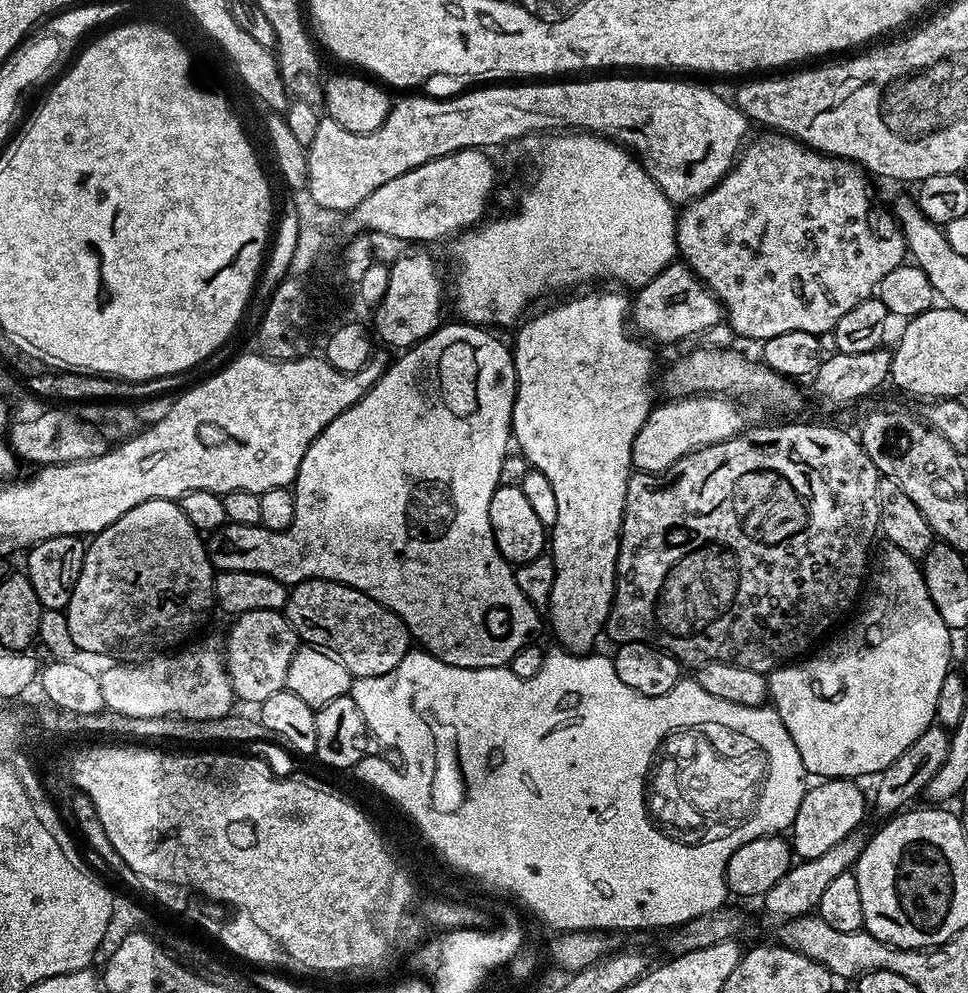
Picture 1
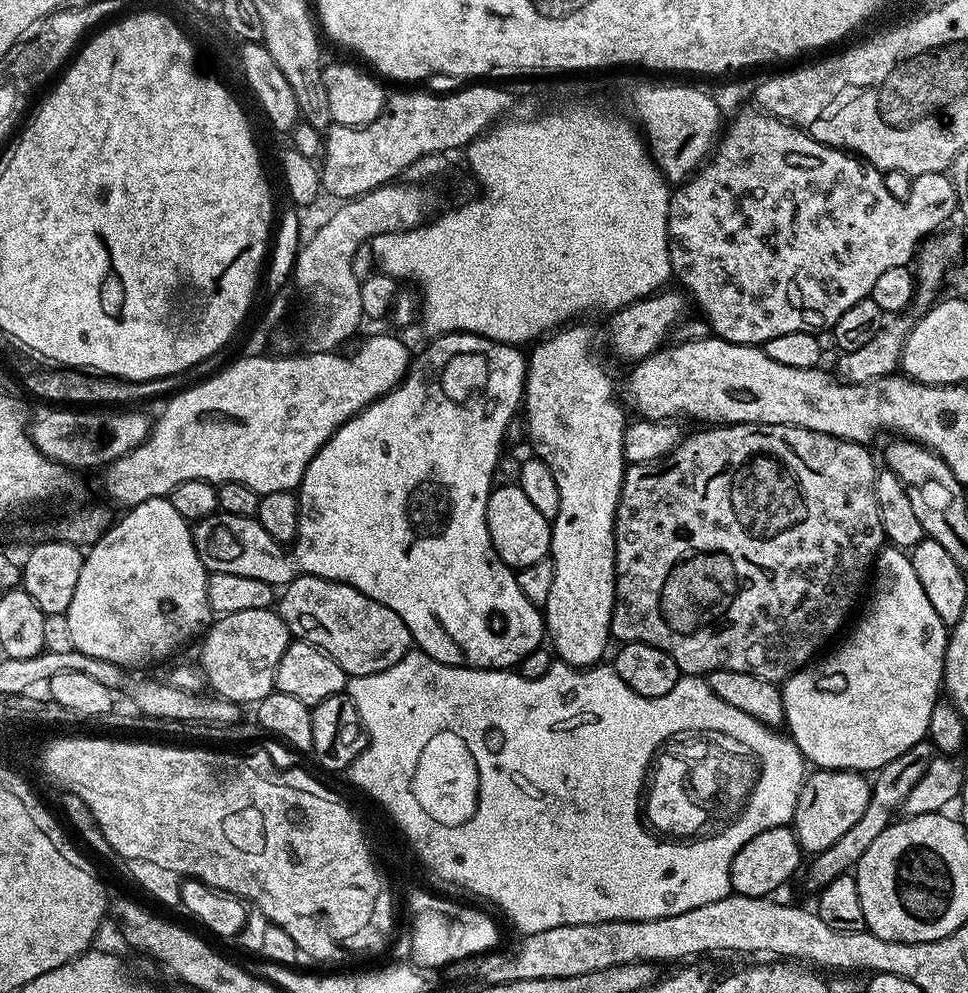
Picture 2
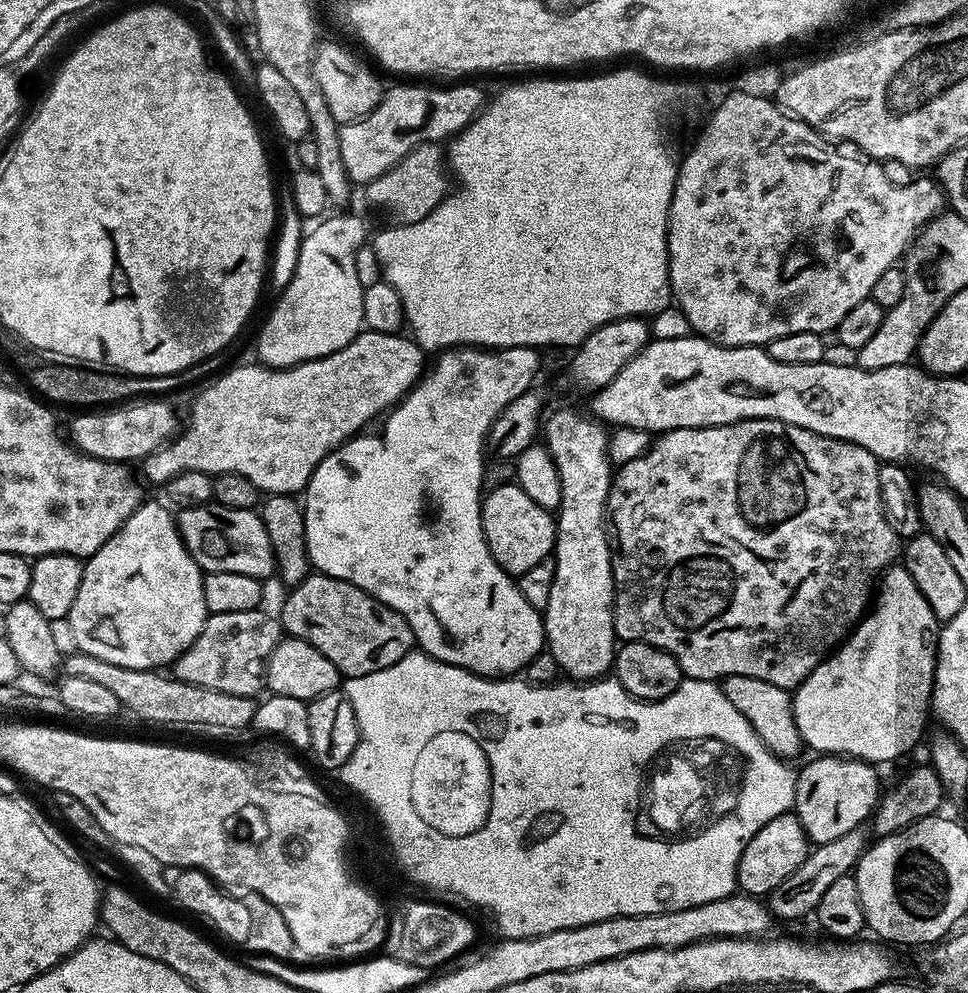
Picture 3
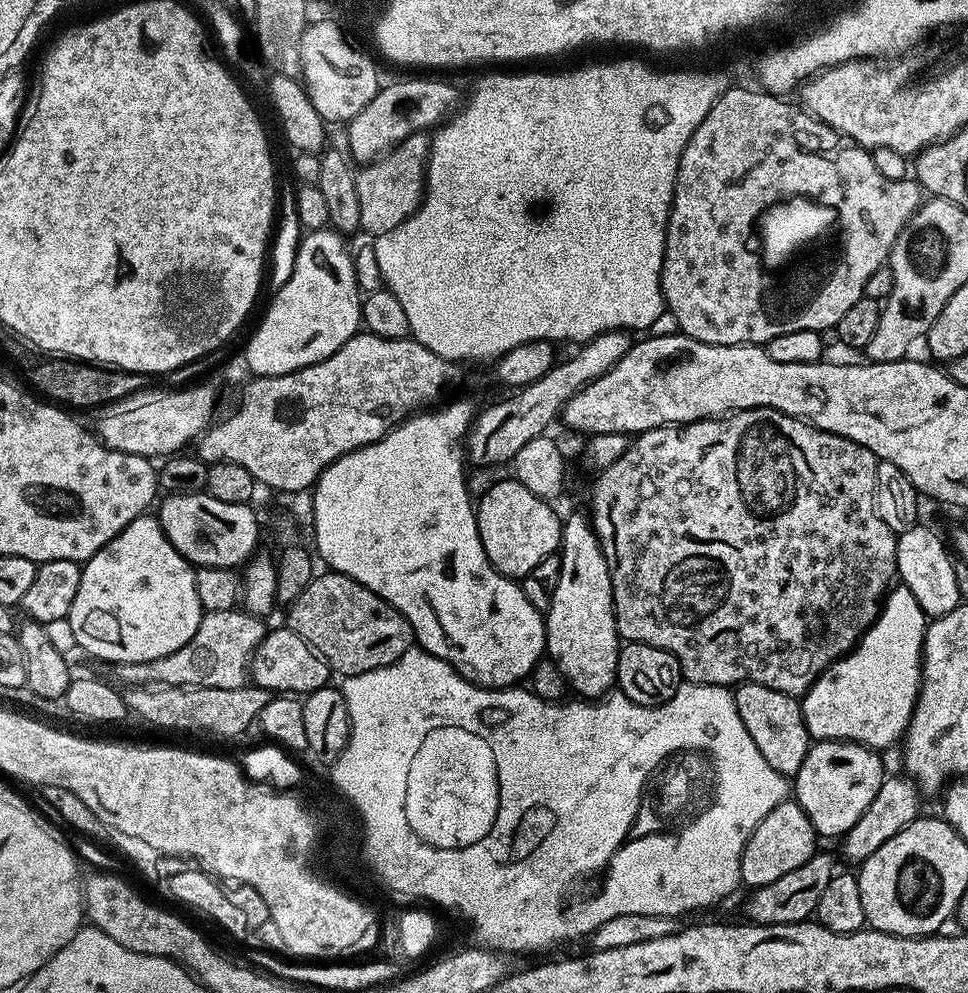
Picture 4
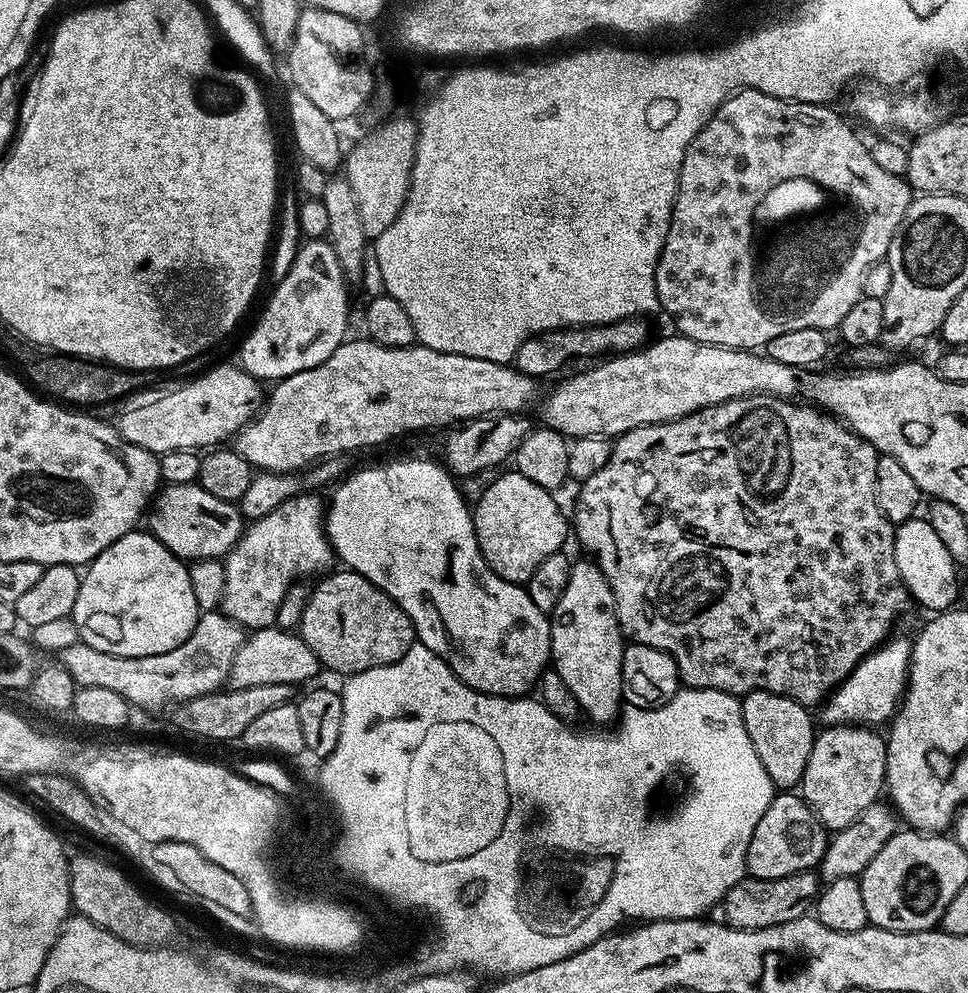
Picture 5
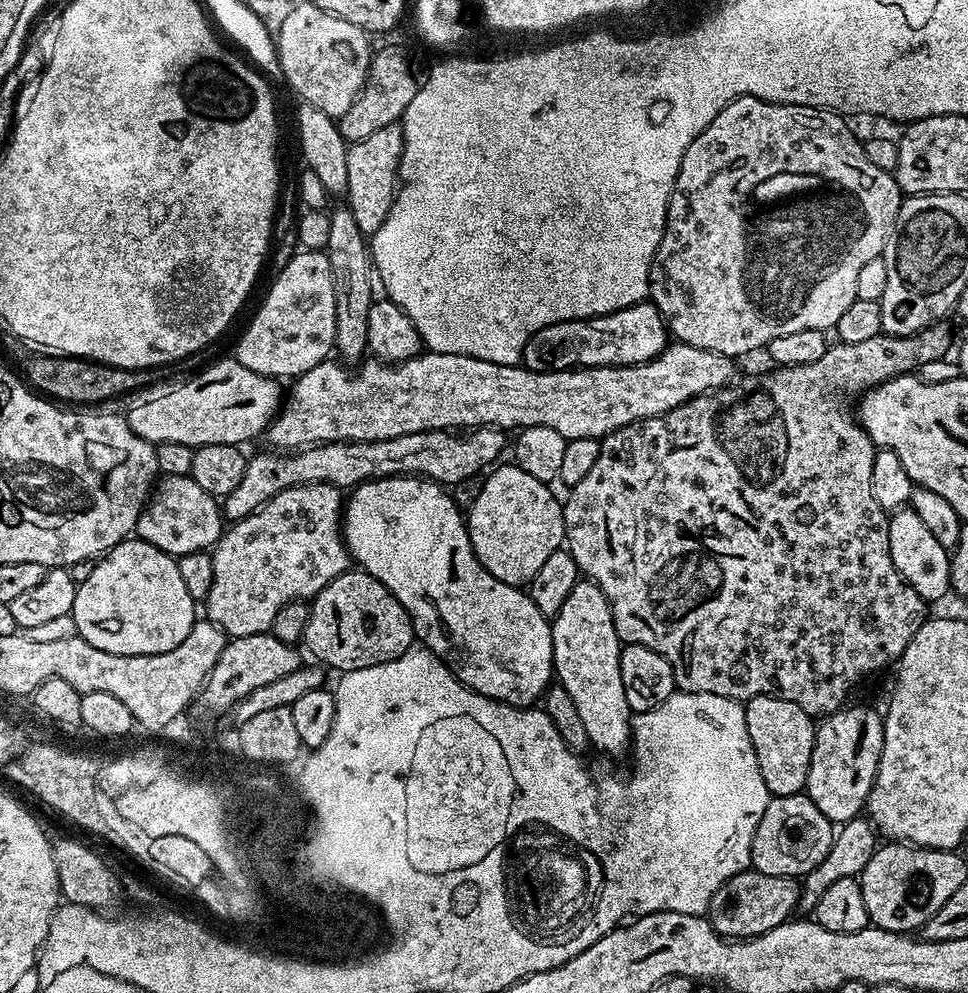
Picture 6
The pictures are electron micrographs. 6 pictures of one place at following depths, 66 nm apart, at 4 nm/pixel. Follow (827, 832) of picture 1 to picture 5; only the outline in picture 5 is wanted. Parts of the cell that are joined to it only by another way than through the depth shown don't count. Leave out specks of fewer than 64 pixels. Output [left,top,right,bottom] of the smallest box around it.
[802,724,888,830]

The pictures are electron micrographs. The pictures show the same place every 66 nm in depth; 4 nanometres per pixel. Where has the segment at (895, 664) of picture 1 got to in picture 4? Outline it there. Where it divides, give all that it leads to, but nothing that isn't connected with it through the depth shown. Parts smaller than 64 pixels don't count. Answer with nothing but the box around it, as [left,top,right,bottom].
[802,586,930,750]

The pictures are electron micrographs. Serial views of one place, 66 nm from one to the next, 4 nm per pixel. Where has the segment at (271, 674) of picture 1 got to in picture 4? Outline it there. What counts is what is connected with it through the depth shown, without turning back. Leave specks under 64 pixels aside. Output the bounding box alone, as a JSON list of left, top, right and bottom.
[114,607,266,690]

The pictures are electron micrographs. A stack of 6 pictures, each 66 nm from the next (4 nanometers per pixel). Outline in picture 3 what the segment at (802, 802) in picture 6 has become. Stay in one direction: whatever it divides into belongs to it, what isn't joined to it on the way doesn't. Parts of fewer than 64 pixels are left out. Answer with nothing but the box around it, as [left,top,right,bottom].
[736,812,810,898]

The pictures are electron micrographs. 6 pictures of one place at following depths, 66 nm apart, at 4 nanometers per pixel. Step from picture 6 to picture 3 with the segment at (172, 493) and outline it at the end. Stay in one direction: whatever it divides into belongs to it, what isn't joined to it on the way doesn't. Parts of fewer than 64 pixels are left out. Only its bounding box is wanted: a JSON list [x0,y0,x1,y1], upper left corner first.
[176,502,276,578]

